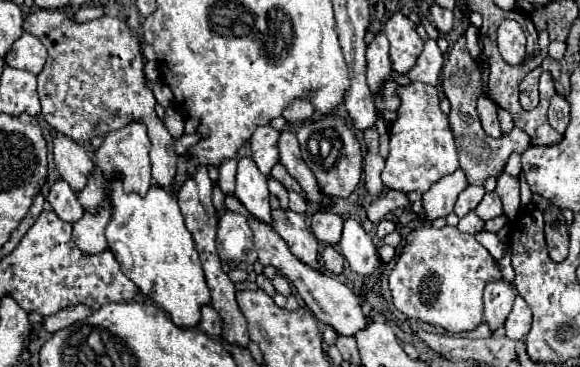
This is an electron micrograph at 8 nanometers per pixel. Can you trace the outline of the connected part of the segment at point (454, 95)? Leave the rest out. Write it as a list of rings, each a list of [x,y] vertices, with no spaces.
[[[460,38],[452,46],[452,50],[448,52],[448,60],[442,68],[442,80],[440,82],[442,82],[444,94],[452,106],[450,128],[452,128],[454,138],[456,138],[456,146],[458,146],[458,154],[460,154],[460,168],[464,170],[470,184],[482,186],[490,176],[498,178],[504,172],[504,166],[506,166],[512,152],[522,154],[532,144],[530,136],[518,128],[514,128],[510,134],[500,136],[500,138],[490,138],[484,134],[484,130],[480,126],[478,112],[476,112],[476,100],[482,94],[482,74],[480,74],[476,62],[468,54],[466,38]]]

